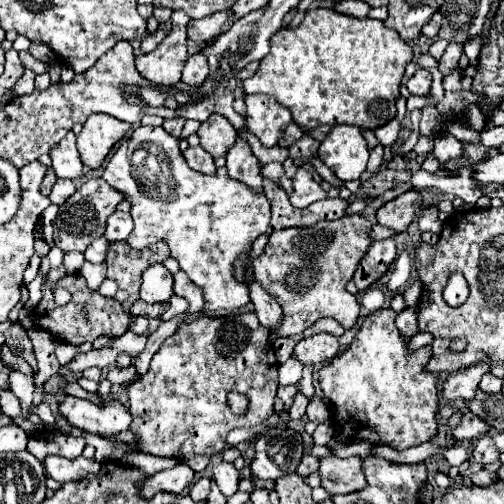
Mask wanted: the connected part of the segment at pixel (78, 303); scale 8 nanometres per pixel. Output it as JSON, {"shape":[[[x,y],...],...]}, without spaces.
{"shape":[[[70,274],[58,280],[60,288],[66,288],[72,294],[72,300],[66,306],[56,306],[54,296],[52,296],[52,286],[42,282],[42,300],[34,308],[34,322],[38,328],[50,332],[56,340],[80,346],[82,342],[94,342],[98,336],[108,334],[108,336],[122,336],[128,330],[128,324],[132,320],[132,314],[122,310],[122,304],[116,298],[104,298],[100,292],[94,292],[86,286],[84,276],[80,274]]]}

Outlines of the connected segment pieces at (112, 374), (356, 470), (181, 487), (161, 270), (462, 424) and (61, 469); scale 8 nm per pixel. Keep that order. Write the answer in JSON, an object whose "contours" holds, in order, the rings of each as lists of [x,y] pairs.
{"contours":[[[[112,366],[112,368],[108,370],[106,378],[108,378],[112,384],[126,384],[126,382],[130,382],[130,380],[138,380],[134,366],[128,366],[128,368],[122,368],[122,370],[116,368],[116,366]]],[[[320,456],[318,474],[322,480],[322,488],[332,496],[350,494],[364,488],[364,472],[360,468],[362,458],[336,458],[336,456]]],[[[174,466],[168,470],[160,470],[140,482],[140,494],[144,498],[152,498],[156,492],[172,492],[172,494],[182,494],[194,478],[194,472],[188,466]]],[[[152,264],[152,268],[144,270],[140,300],[150,304],[168,302],[172,294],[172,274],[164,268],[164,264]]],[[[466,412],[462,416],[462,420],[458,422],[456,428],[452,428],[450,436],[456,440],[456,442],[464,442],[464,440],[472,440],[472,438],[478,438],[482,434],[486,434],[490,428],[486,424],[482,424],[482,420],[472,414],[472,412]]],[[[46,456],[42,460],[42,466],[44,466],[46,478],[54,478],[62,484],[82,480],[82,478],[96,474],[100,470],[100,462],[88,460],[84,456],[80,456],[76,460],[68,460],[68,458],[62,458],[62,456]]]]}

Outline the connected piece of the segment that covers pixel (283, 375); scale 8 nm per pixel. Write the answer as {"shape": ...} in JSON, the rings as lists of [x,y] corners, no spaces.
{"shape":[[[292,358],[286,360],[280,368],[278,368],[278,384],[280,386],[290,386],[296,384],[302,376],[302,364],[296,364]]]}

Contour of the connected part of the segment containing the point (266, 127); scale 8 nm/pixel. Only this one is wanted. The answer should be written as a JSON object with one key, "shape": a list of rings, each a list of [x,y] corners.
{"shape":[[[246,94],[246,124],[252,134],[260,138],[264,146],[276,146],[278,138],[292,122],[288,108],[280,106],[274,96]]]}

